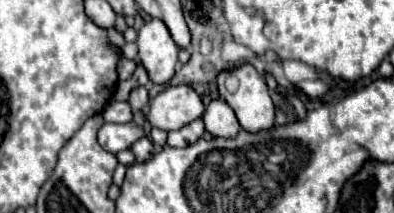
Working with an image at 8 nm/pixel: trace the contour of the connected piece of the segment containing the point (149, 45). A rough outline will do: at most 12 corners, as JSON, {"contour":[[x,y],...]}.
{"contour":[[161,19],[137,33],[153,83],[175,75],[179,47]]}

